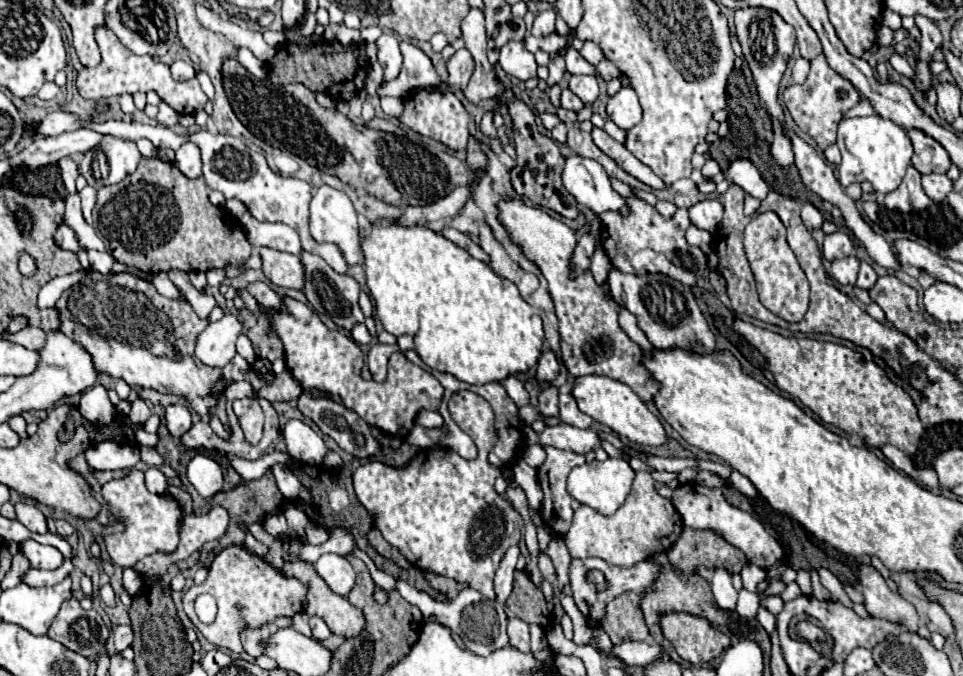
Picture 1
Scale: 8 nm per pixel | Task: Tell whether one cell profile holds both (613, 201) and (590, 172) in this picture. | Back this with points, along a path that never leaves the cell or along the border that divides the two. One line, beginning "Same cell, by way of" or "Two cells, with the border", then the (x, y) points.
Same cell, by way of (601, 186)

